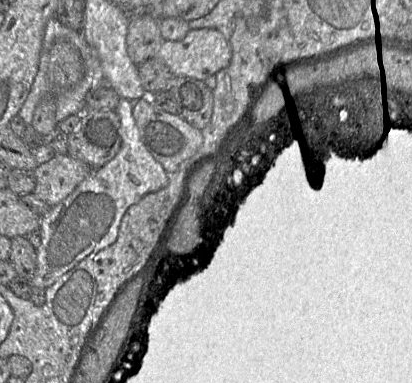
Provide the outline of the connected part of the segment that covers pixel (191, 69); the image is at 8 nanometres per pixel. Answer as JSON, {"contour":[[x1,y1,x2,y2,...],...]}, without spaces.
{"contour":[[190,29,182,39,163,41,155,57,162,61,175,76,205,80,229,65,231,45,223,33,217,29]]}

